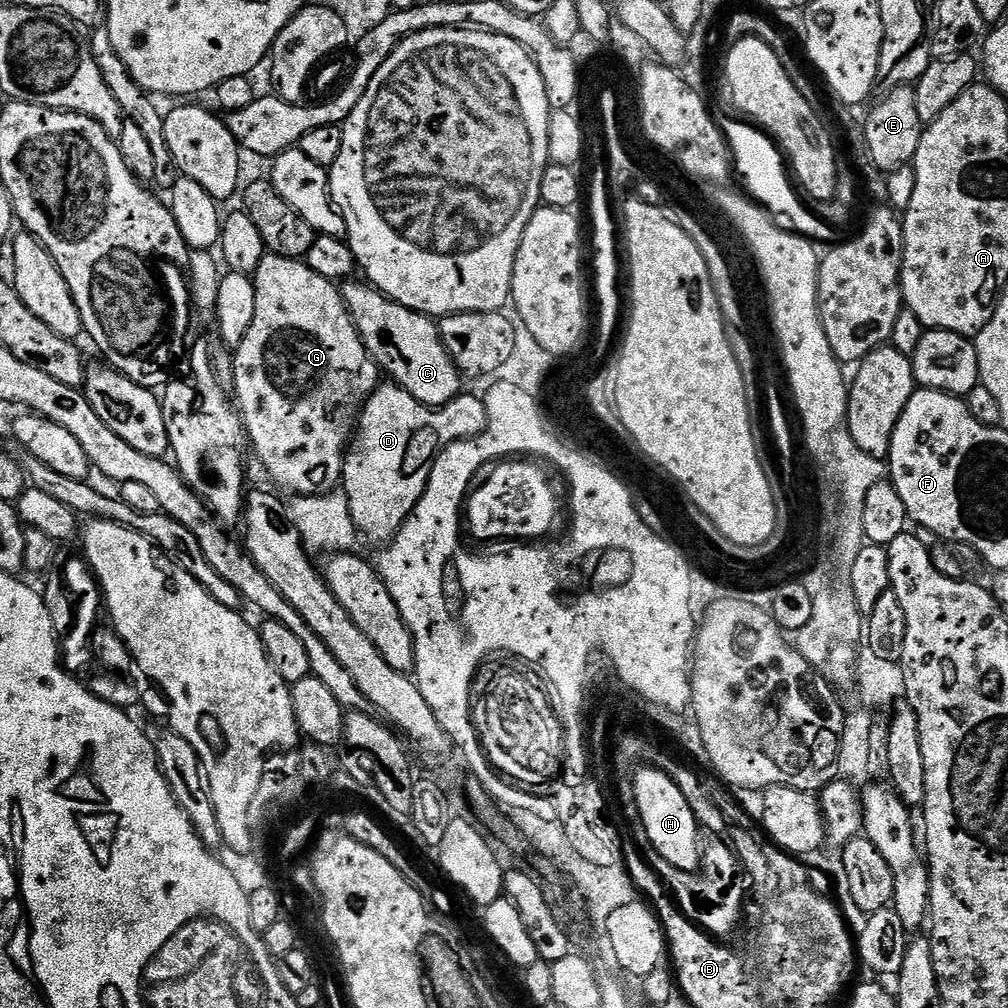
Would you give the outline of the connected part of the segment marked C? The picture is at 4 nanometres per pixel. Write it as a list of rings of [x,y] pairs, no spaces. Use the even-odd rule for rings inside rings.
[[[367,282],[352,283],[343,285],[344,305],[381,373],[391,383],[399,384],[411,396],[418,398],[418,402],[427,408],[439,410],[453,403],[460,392],[462,377],[442,342],[437,321],[423,312],[415,312],[389,300],[383,292],[377,292]]]

